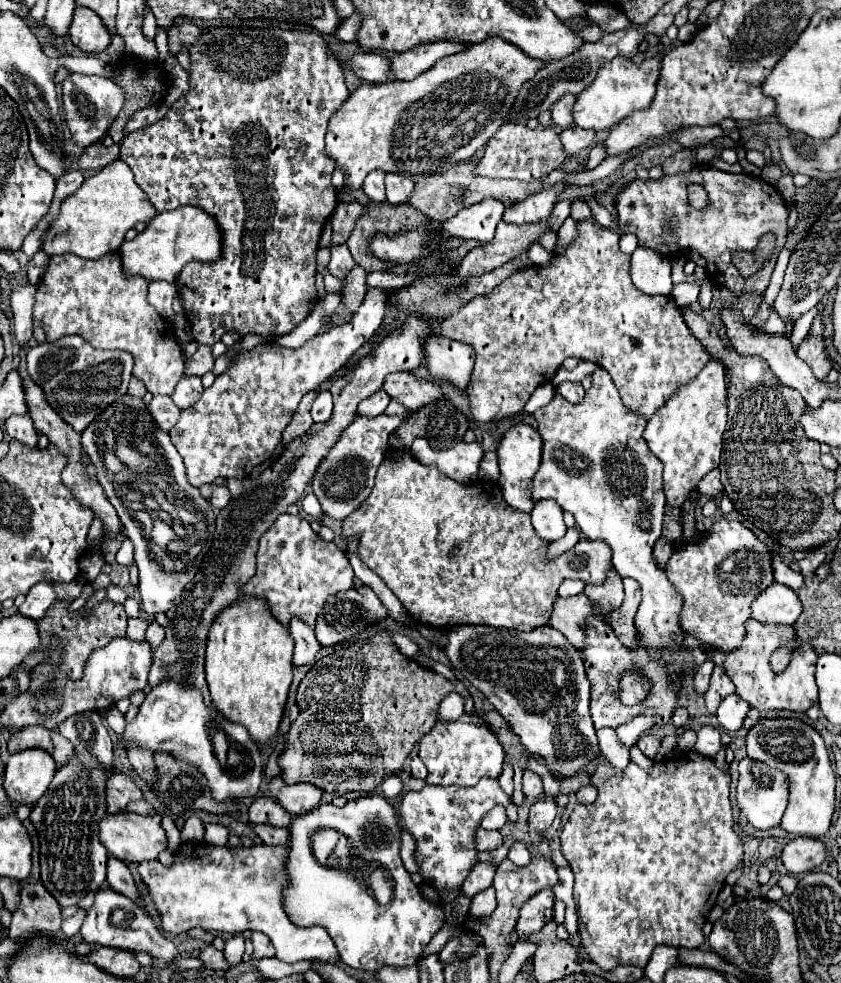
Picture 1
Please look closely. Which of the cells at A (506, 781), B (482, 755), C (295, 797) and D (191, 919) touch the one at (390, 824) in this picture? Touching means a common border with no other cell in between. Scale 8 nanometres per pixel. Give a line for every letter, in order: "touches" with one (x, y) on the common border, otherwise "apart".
A: apart
B: apart
C: touches (309, 811)
D: touches (290, 916)

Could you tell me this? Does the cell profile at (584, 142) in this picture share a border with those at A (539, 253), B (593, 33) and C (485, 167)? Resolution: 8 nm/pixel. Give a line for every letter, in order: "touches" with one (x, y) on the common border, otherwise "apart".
A: apart
B: apart
C: touches (562, 144)

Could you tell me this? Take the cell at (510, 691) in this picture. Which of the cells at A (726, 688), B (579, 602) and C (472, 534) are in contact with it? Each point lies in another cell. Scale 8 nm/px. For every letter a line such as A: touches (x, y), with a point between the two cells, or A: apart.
A: apart
B: touches (565, 636)
C: touches (497, 627)

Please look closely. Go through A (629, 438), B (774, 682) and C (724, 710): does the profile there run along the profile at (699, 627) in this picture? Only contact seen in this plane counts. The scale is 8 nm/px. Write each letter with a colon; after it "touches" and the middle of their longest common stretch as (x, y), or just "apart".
A: touches (681, 601)
B: touches (743, 639)
C: apart

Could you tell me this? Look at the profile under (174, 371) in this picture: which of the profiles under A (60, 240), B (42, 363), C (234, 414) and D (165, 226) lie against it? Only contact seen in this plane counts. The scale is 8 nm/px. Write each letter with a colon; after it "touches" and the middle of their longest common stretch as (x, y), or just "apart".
A: touches (84, 257)
B: touches (98, 347)
C: apart
D: touches (126, 272)

